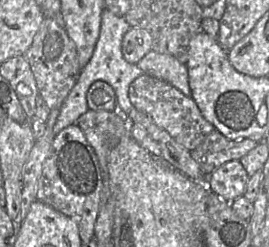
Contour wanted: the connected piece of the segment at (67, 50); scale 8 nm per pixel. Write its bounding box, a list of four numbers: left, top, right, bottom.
[23,17,82,111]

